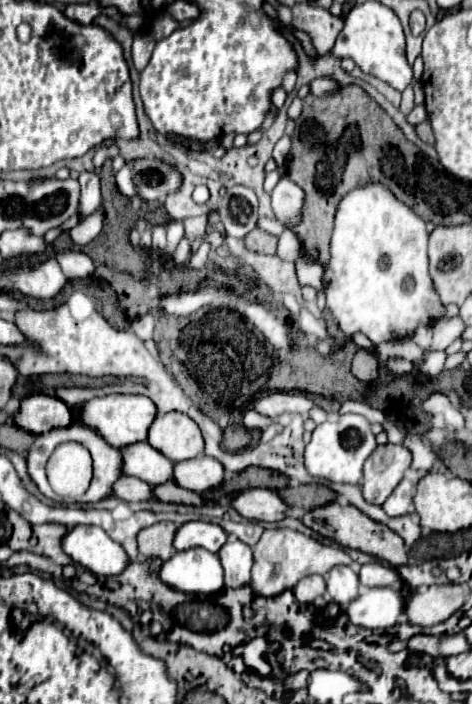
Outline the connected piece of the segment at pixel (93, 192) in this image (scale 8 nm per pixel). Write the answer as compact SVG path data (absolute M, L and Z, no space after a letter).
M81 173L79 175L81 185L81 199L79 199L79 217L85 219L99 211L101 207L101 187L99 177L95 173Z

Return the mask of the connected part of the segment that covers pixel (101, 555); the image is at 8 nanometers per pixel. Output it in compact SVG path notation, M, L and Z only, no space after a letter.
M79 525L63 537L65 553L95 575L111 577L125 571L129 557L101 527Z

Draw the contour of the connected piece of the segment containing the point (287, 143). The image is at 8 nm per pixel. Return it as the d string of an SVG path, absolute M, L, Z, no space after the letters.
M283 135L283 137L277 141L275 151L273 151L273 159L277 161L277 165L283 165L283 163L285 163L285 159L287 159L287 155L289 155L289 149L291 149L291 139L289 139L289 135Z

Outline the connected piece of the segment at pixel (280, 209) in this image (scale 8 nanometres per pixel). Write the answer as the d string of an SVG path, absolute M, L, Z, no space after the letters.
M287 175L279 180L273 189L273 213L281 221L283 227L297 227L301 223L301 207L303 207L303 189L299 185L293 185L293 181L287 179Z

